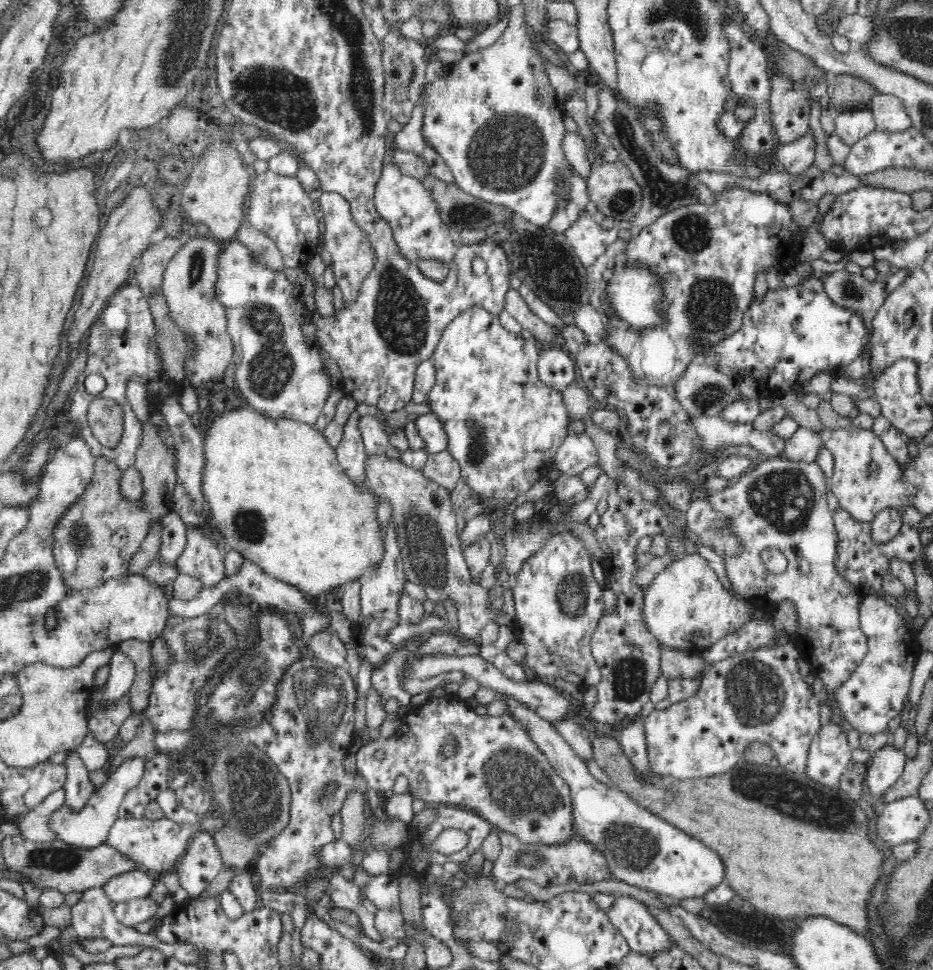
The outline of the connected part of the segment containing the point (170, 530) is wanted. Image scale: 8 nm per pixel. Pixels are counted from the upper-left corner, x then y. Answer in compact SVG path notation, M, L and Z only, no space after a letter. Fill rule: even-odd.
M176 511L165 514L161 518L160 524L163 526L159 548L160 560L174 565L175 560L182 554L187 543L186 524Z

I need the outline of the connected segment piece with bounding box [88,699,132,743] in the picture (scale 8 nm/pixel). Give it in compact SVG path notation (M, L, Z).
M124 700L117 703L115 707L100 707L88 720L89 730L101 743L118 736L122 723L132 714L132 707L124 704Z

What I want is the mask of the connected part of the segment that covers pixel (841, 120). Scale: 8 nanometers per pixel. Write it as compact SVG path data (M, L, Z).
M870 111L834 112L834 117L835 133L849 145L853 145L875 130L875 120Z

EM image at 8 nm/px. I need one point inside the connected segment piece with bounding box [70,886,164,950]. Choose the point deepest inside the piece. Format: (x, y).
(93, 916)

